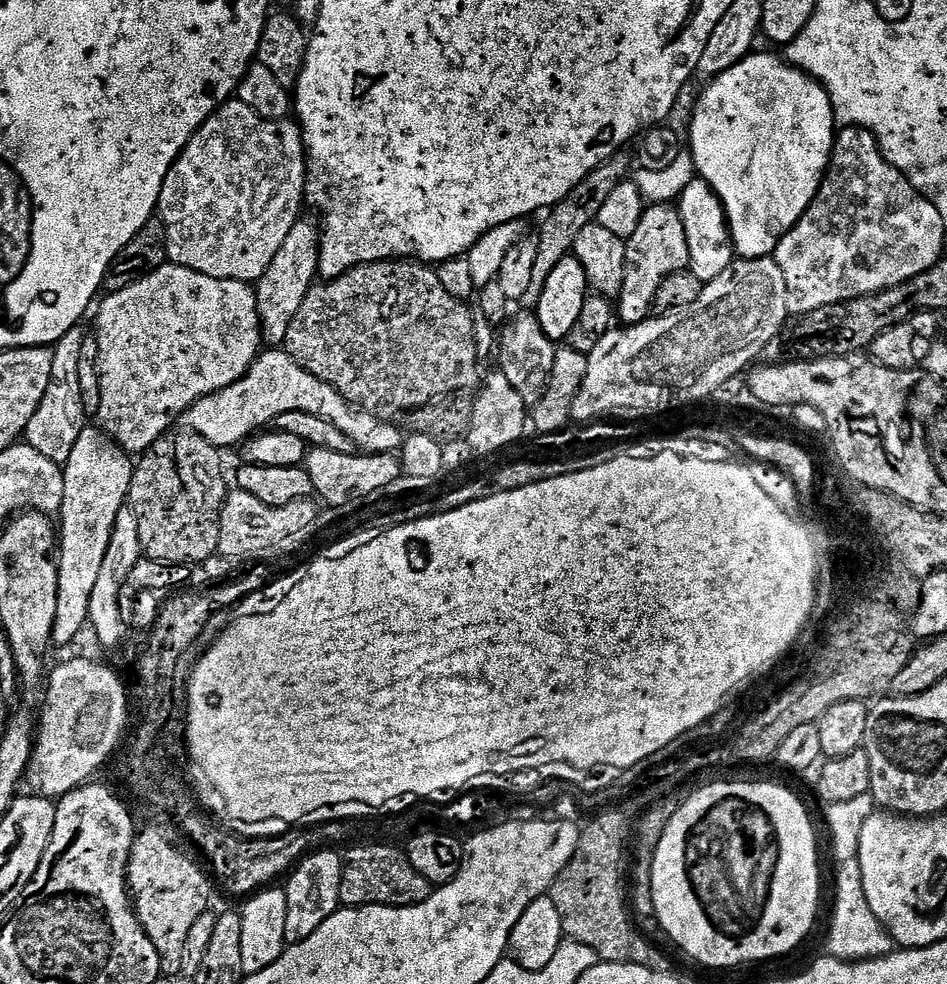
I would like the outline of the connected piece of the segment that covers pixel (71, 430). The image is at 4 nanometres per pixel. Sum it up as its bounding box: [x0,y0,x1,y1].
[26,326,86,466]

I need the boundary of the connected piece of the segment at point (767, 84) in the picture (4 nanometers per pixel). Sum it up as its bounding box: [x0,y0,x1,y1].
[686,51,838,260]

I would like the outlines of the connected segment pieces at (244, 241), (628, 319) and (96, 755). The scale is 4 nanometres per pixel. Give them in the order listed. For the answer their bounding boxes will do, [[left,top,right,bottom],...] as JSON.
[[158,98,308,285],[618,203,687,326],[26,658,130,800]]

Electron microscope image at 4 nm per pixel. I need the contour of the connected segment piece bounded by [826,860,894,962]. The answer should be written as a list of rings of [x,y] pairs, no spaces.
[[[855,860],[841,863],[836,869],[836,905],[832,908],[832,929],[828,932],[827,955],[836,960],[861,962],[878,960],[893,951],[894,941],[874,918],[862,890],[860,865]]]

